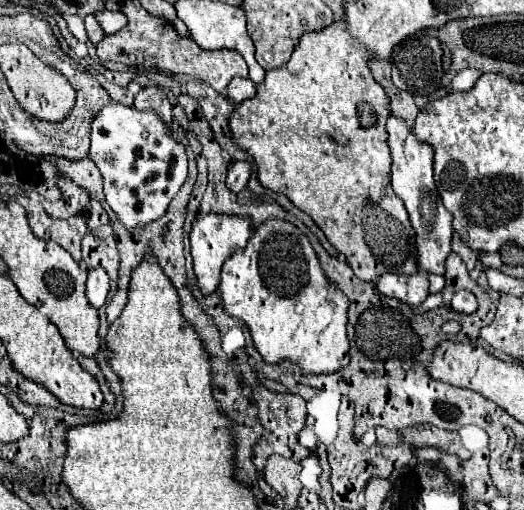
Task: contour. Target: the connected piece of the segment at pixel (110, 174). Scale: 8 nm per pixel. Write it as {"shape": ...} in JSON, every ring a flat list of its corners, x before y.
{"shape":[[115,102,93,120,89,158,103,176,103,194,109,208,127,230,145,228,161,218,187,178,185,148,171,138,161,118,151,110,137,112]]}

